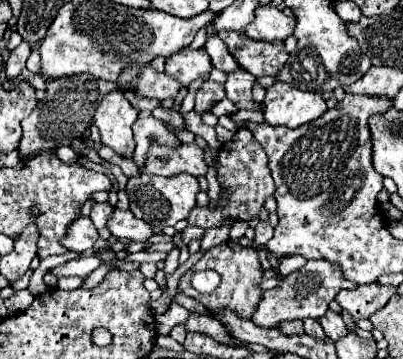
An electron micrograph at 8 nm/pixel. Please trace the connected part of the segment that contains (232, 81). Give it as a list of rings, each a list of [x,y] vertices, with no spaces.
[[[244,69],[226,73],[226,83],[224,83],[226,95],[228,95],[228,99],[232,99],[236,103],[238,109],[262,111],[262,103],[254,103],[252,101],[252,83],[254,81],[256,79]]]

